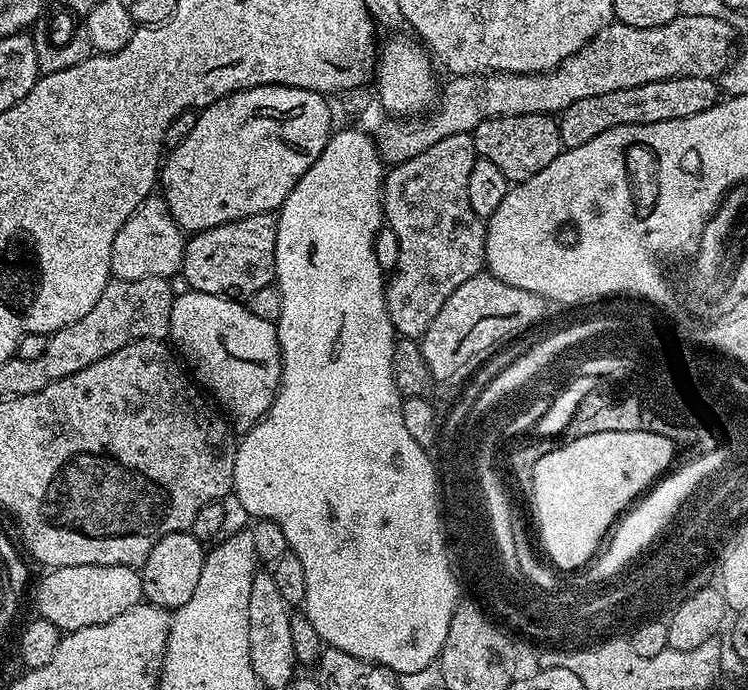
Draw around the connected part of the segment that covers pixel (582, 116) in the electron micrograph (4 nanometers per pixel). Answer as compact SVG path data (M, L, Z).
M670 78L662 82L646 82L630 90L610 90L610 94L594 94L594 98L582 98L559 113L560 142L564 148L582 146L590 138L598 138L614 126L627 124L649 124L666 122L674 118L690 118L710 110L721 99L722 92L715 79L706 78Z

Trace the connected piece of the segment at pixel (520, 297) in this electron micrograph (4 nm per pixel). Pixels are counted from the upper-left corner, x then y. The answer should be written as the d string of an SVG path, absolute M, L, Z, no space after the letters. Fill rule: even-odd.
M487 270L462 282L462 286L442 302L442 310L434 314L434 322L426 326L418 340L433 381L440 383L441 380L444 384L451 380L467 381L477 369L488 364L495 348L534 327L543 318L544 307L543 296L530 294L530 290L518 290L518 286L502 282Z

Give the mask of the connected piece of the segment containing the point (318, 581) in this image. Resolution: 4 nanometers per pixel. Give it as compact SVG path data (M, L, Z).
M344 128L341 132L339 129L328 137L322 154L310 166L310 170L302 174L294 190L278 209L274 286L282 298L280 318L275 321L280 343L280 386L276 389L276 397L268 413L251 425L245 431L248 433L237 443L232 487L234 496L240 499L241 506L252 518L272 520L282 526L282 534L286 534L289 549L298 562L302 562L302 570L306 570L306 598L302 611L306 618L310 618L314 630L318 630L325 645L346 650L346 654L354 654L354 658L369 660L386 666L391 672L403 674L424 672L431 664L433 667L439 661L446 634L450 630L450 620L458 603L458 576L446 569L444 552L440 548L440 532L436 532L436 500L432 500L432 494L438 488L438 468L429 449L418 446L418 442L414 442L414 438L410 438L410 433L406 431L406 422L402 422L404 400L396 389L392 373L398 333L388 317L384 297L386 272L380 268L374 252L375 238L384 220L382 193L385 175L386 168L372 136L356 128Z

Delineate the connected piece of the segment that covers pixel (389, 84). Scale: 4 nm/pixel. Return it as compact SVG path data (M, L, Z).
M391 35L391 39L381 45L377 57L376 83L380 104L388 114L410 118L427 111L433 105L438 94L438 83L432 68L433 61L427 51L415 39L412 41L404 35Z

